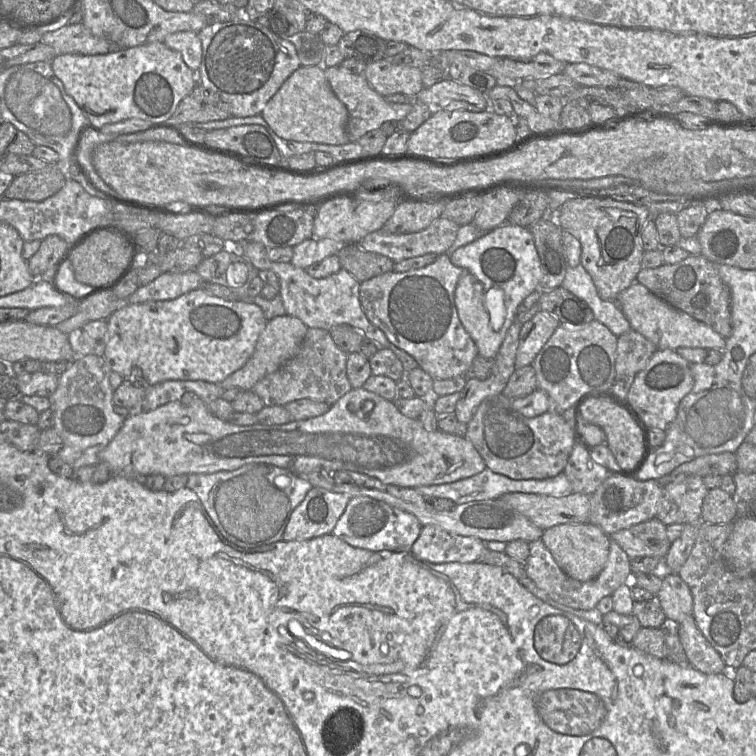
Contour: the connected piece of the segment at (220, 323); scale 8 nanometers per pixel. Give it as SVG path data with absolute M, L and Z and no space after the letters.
M195 289L173 300L142 304L124 303L107 322L106 347L103 358L108 367L123 379L140 377L148 386L168 380L206 381L220 384L242 368L252 356L258 338L268 320L261 307L252 300L226 300Z

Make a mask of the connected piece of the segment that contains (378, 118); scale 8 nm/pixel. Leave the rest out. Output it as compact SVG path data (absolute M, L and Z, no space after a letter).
M340 65L324 67L324 71L332 91L348 110L347 134L352 142L367 132L380 128L384 122L403 120L412 109L412 100L402 104L390 103L369 85L363 75L351 73Z

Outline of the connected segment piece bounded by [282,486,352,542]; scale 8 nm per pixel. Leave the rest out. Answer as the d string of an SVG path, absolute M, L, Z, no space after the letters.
M313 486L292 512L282 540L308 541L331 534L350 498L343 493Z

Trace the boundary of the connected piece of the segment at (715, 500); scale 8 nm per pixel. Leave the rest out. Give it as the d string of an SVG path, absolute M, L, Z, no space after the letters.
M720 487L708 491L702 504L702 522L709 524L732 523L737 517L731 495Z

